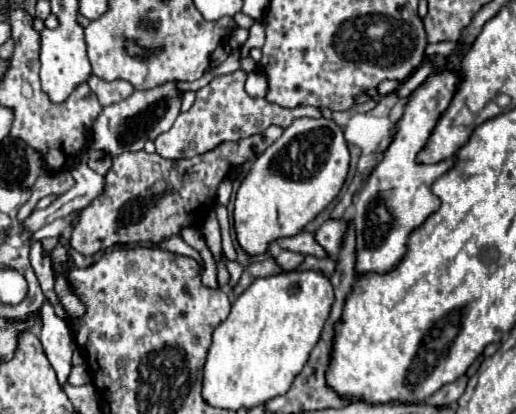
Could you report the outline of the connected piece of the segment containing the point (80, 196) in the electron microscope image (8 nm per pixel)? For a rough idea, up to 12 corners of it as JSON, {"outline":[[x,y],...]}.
{"outline":[[84,152],[70,172],[76,184],[20,228],[36,232],[84,210],[102,194],[104,176],[88,168]]}

